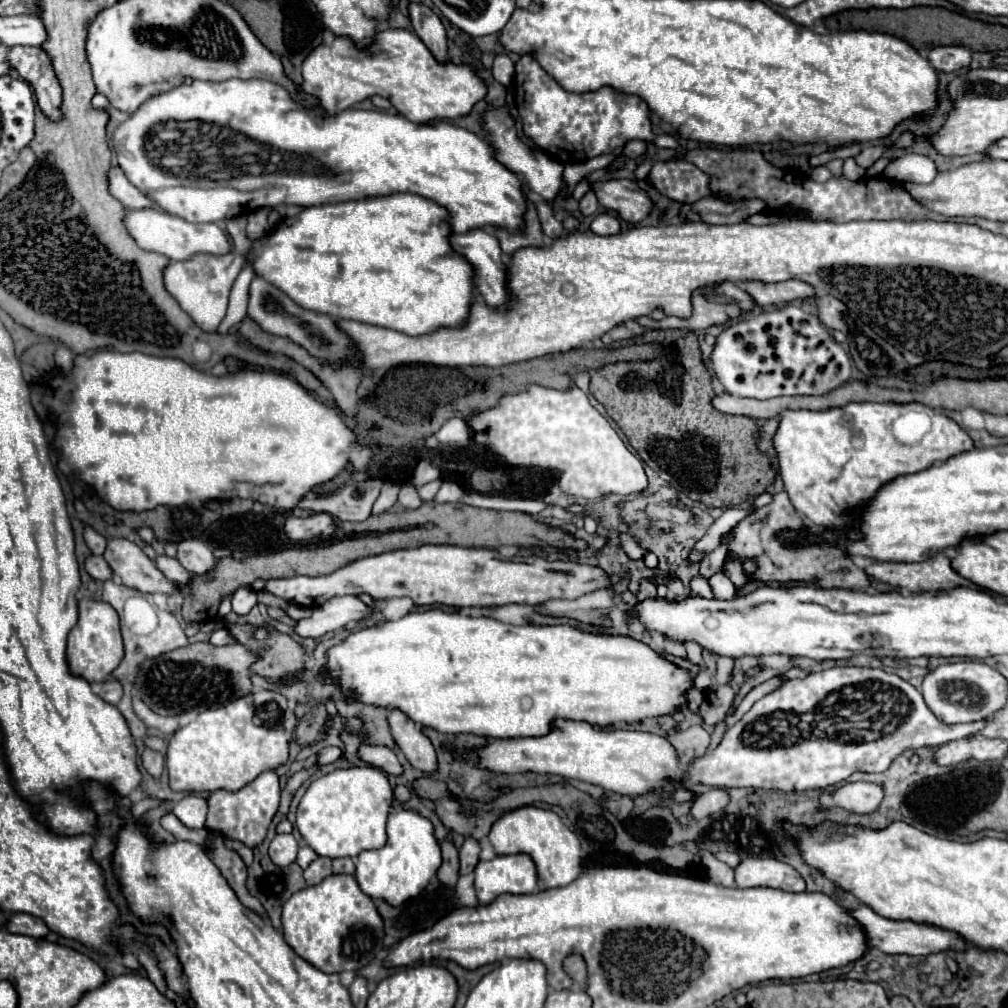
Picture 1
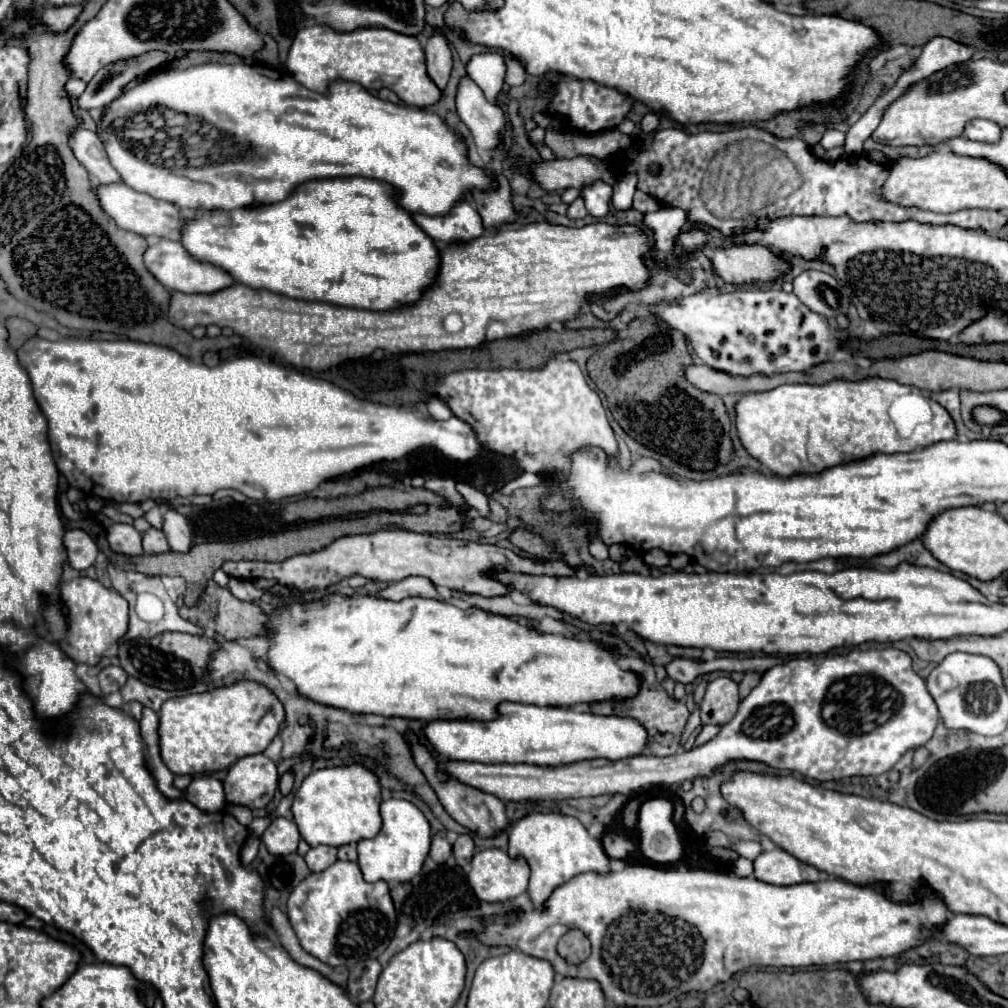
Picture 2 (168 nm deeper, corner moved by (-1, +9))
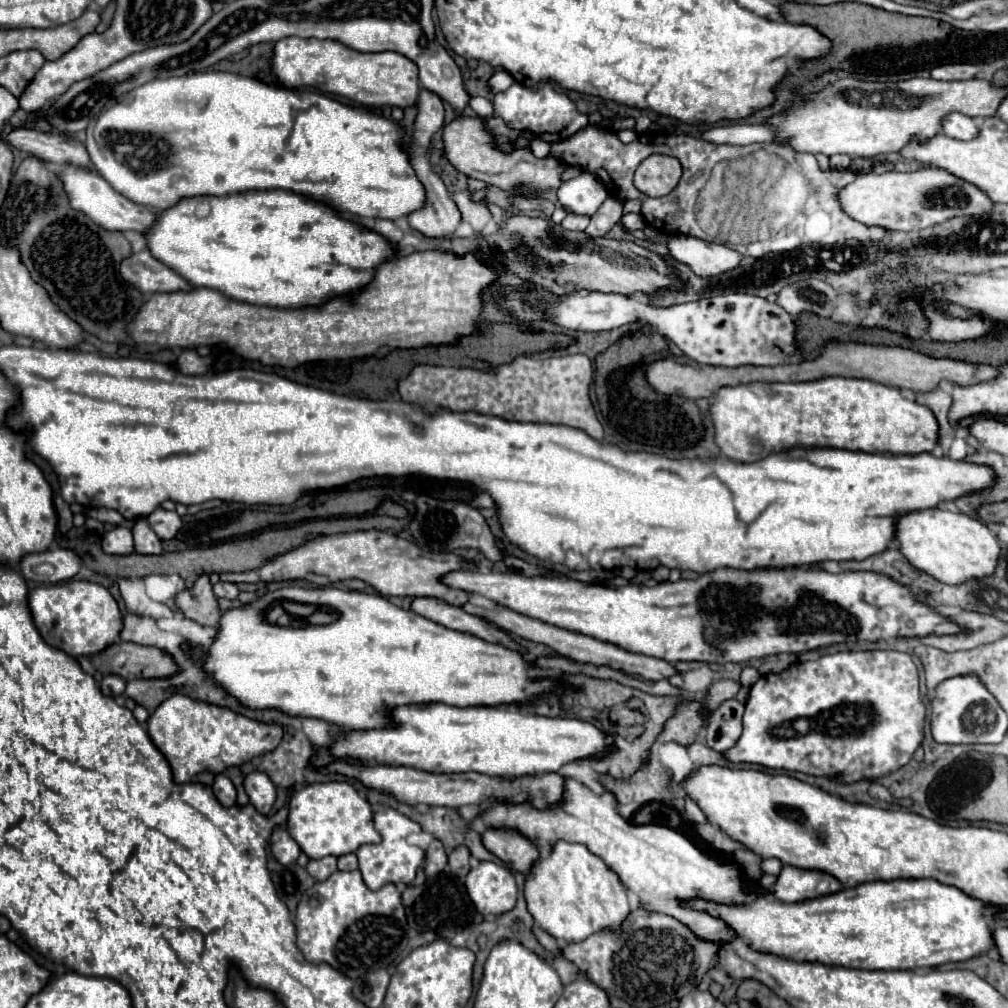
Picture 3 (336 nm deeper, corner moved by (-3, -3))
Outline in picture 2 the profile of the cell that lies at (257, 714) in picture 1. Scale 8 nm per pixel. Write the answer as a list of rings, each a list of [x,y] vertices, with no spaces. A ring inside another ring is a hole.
[[[237,682],[201,694],[165,700],[159,710],[159,748],[165,766],[175,774],[213,774],[235,760],[263,752],[285,718],[283,704],[257,682]]]

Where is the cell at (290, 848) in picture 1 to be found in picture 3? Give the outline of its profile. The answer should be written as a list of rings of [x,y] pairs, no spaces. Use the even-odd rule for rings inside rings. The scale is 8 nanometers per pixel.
[[[277,828],[271,834],[271,854],[279,864],[293,864],[297,862],[297,856],[301,854],[299,844],[291,838],[291,834],[285,828]]]

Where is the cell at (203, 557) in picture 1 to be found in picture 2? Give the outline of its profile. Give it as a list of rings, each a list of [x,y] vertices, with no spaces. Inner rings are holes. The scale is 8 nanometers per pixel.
[[[169,508],[163,514],[163,534],[165,534],[171,550],[175,550],[175,552],[187,552],[193,546],[191,528],[187,524],[187,518],[173,508]]]

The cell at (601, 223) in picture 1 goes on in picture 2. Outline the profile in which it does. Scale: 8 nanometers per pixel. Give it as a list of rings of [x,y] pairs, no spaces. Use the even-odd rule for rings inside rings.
[[[595,180],[595,184],[585,184],[581,188],[581,198],[585,200],[585,208],[591,216],[595,218],[603,218],[609,210],[609,202],[611,202],[611,192],[613,186],[603,182],[603,180]]]

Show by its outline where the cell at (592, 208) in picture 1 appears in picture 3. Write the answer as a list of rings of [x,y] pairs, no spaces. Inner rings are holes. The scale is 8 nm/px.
[[[569,212],[567,218],[561,222],[561,226],[563,226],[565,230],[585,230],[587,224],[589,224],[589,218],[587,218],[587,216],[577,216],[577,214],[573,214],[573,212]]]

